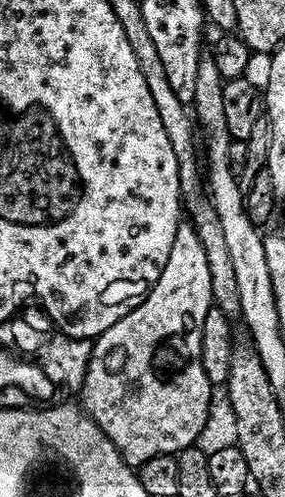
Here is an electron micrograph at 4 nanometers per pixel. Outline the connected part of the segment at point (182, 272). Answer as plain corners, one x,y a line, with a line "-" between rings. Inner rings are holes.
181,223
177,235
173,235
169,263
165,263
157,283
153,283
143,302
133,307
129,315
117,319
113,327
94,338
89,371
85,371
81,408
113,443
126,464
138,467
157,455
178,454
180,449
192,448
202,435
211,413
213,386
201,363
201,323
205,323
205,315
212,308
205,247
201,247
195,228
190,223

